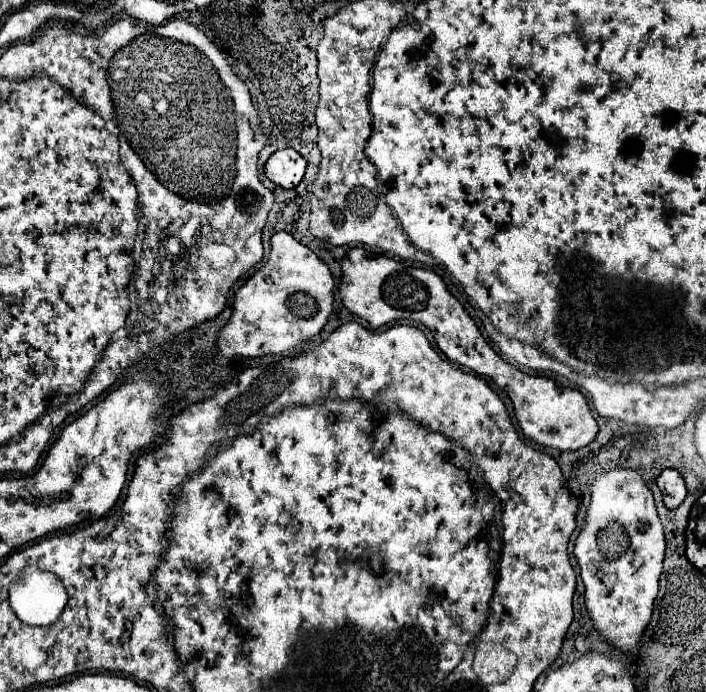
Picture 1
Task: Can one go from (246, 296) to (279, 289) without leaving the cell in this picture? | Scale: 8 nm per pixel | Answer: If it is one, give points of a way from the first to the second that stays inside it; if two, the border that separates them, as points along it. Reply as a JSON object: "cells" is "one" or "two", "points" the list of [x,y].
{"cells":"one","points":[[264,299]]}

